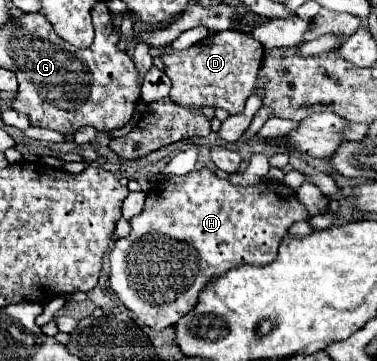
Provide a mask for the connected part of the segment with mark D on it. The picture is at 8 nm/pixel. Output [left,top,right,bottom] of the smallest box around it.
[163,31,263,115]

